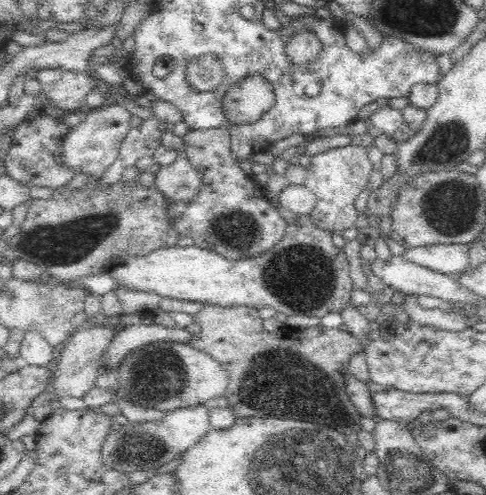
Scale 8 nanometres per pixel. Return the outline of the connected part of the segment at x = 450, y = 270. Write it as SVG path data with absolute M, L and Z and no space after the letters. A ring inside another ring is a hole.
M440 244L440 246L416 246L406 249L403 258L434 272L456 276L469 266L469 246L464 244Z

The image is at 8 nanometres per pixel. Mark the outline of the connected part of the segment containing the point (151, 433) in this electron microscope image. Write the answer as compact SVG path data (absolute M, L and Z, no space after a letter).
M206 405L180 407L166 411L163 413L162 420L159 421L145 423L128 421L126 424L121 424L120 428L110 428L102 445L101 461L104 466L118 470L120 473L158 469L200 442L210 427Z

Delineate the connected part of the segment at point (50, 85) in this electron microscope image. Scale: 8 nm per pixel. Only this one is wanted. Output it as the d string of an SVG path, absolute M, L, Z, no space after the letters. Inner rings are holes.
M63 68L41 69L34 73L46 96L43 108L82 111L86 96L94 89L94 81L86 72Z

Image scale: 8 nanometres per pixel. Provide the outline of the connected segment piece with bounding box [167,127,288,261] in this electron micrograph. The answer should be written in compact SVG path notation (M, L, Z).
M226 127L189 130L184 136L185 156L202 174L200 193L191 202L170 203L168 217L176 219L174 228L180 236L190 236L194 245L240 261L262 255L281 242L287 223L265 198L253 175L247 175L232 155L230 133Z

